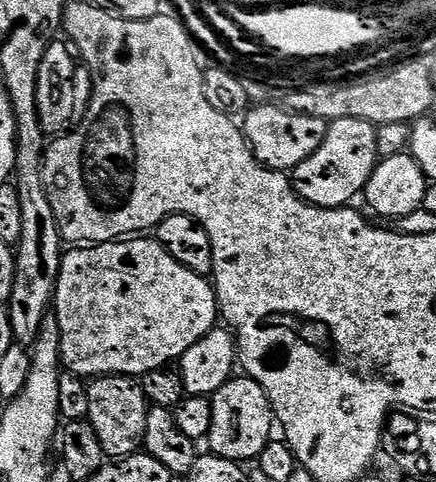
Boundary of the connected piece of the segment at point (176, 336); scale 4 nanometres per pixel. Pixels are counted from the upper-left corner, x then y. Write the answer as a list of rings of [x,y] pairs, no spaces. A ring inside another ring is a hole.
[[[132,236],[118,242],[101,242],[88,245],[86,248],[71,248],[64,253],[63,263],[59,269],[59,279],[55,289],[53,313],[57,316],[61,328],[61,344],[63,345],[62,365],[70,373],[79,375],[84,380],[90,380],[104,374],[125,374],[128,376],[142,376],[170,367],[176,360],[182,358],[183,353],[197,340],[201,340],[210,330],[216,329],[215,314],[217,318],[217,299],[215,287],[204,275],[193,272],[181,264],[158,240],[151,236]]]

